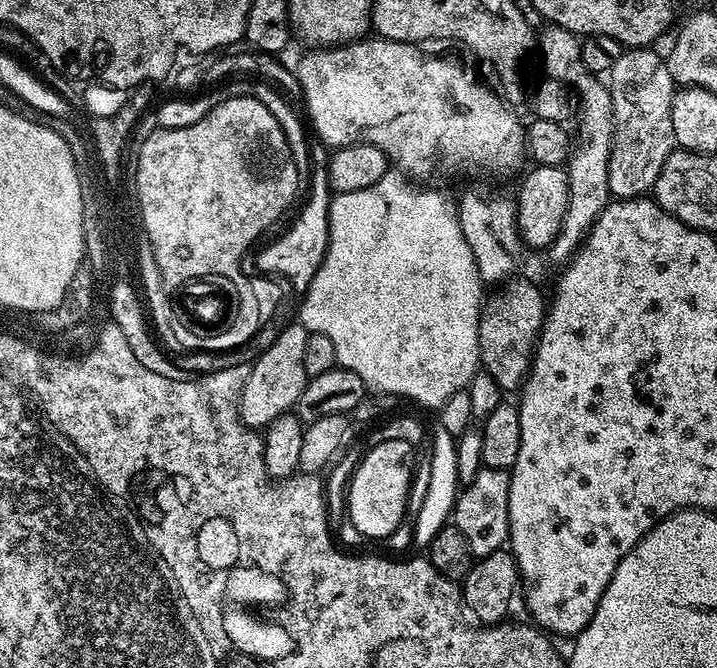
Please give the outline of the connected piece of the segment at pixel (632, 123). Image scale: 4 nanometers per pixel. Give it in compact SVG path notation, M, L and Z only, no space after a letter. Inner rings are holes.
M649 47L625 49L608 73L611 94L612 138L610 162L607 166L607 186L615 199L637 199L651 191L661 173L666 158L675 149L673 138L672 98L676 85L670 76L668 63Z

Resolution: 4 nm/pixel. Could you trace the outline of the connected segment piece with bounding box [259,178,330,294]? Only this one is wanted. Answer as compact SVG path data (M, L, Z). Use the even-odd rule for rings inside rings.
M320 178L312 184L312 197L304 204L304 209L296 216L289 232L284 232L273 244L268 244L260 252L261 273L285 276L288 284L297 294L307 292L314 274L318 274L324 254L328 250L328 202L330 189L327 179Z

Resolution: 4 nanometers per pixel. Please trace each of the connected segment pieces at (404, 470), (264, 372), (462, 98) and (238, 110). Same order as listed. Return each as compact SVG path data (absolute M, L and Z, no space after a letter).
M388 441L371 446L367 451L363 453L364 468L360 468L360 473L356 476L356 488L352 488L352 516L355 516L359 528L369 532L372 541L380 542L391 534L404 518L413 478L413 447L410 442Z
M285 323L274 344L249 367L240 395L240 416L248 427L263 429L270 422L274 422L274 418L295 409L298 398L310 379L306 374L306 366L302 366L308 333L303 323Z
M361 38L351 44L333 46L327 50L308 50L308 53L297 62L296 68L294 67L294 80L298 88L300 84L304 104L308 107L308 116L312 119L312 128L329 144L329 149L335 150L355 144L378 146L378 150L382 150L382 154L388 156L395 171L403 173L405 177L416 182L428 180L439 172L445 172L448 176L454 175L455 172L460 176L508 176L511 172L521 171L520 163L526 160L525 125L523 123L520 125L519 118L482 81L476 80L474 69L467 68L462 61L455 60L452 56L431 56L430 53L423 52L420 44L407 44L383 38L372 39Z
M255 95L251 96L225 96L206 118L198 118L194 126L182 126L178 130L169 128L157 128L151 132L145 140L139 141L140 153L136 156L134 169L136 171L136 194L137 202L140 204L141 222L144 225L144 232L148 236L149 244L153 247L154 261L157 262L158 270L165 289L175 290L183 288L189 282L196 280L199 276L236 276L240 272L240 259L248 252L248 247L287 210L300 188L302 173L294 166L294 158L290 154L290 146L282 126L278 126L278 118L273 109L268 109L262 101L256 100Z

